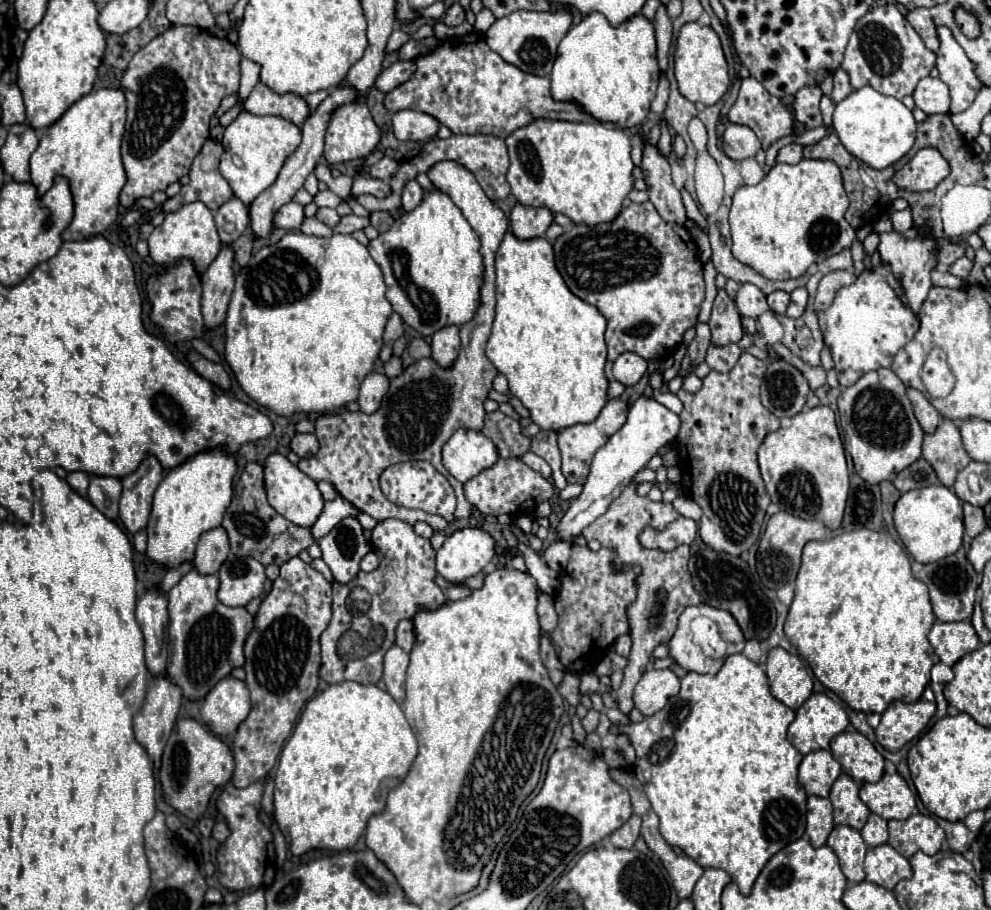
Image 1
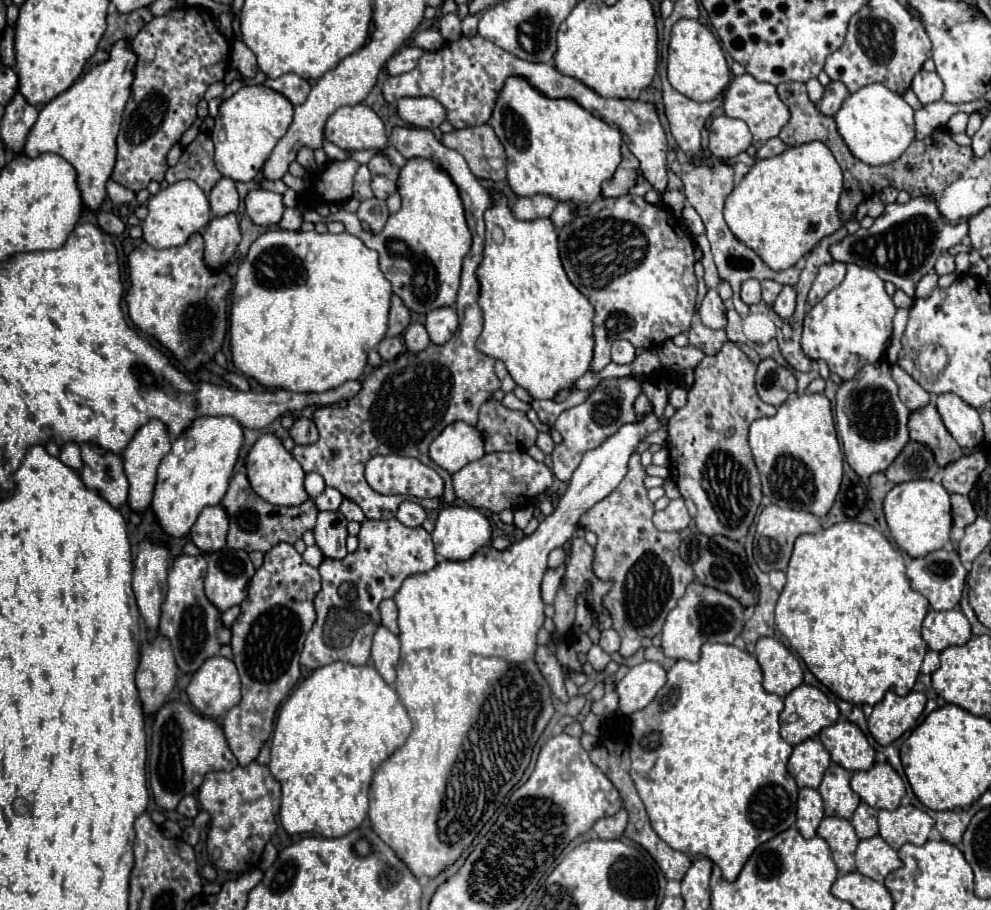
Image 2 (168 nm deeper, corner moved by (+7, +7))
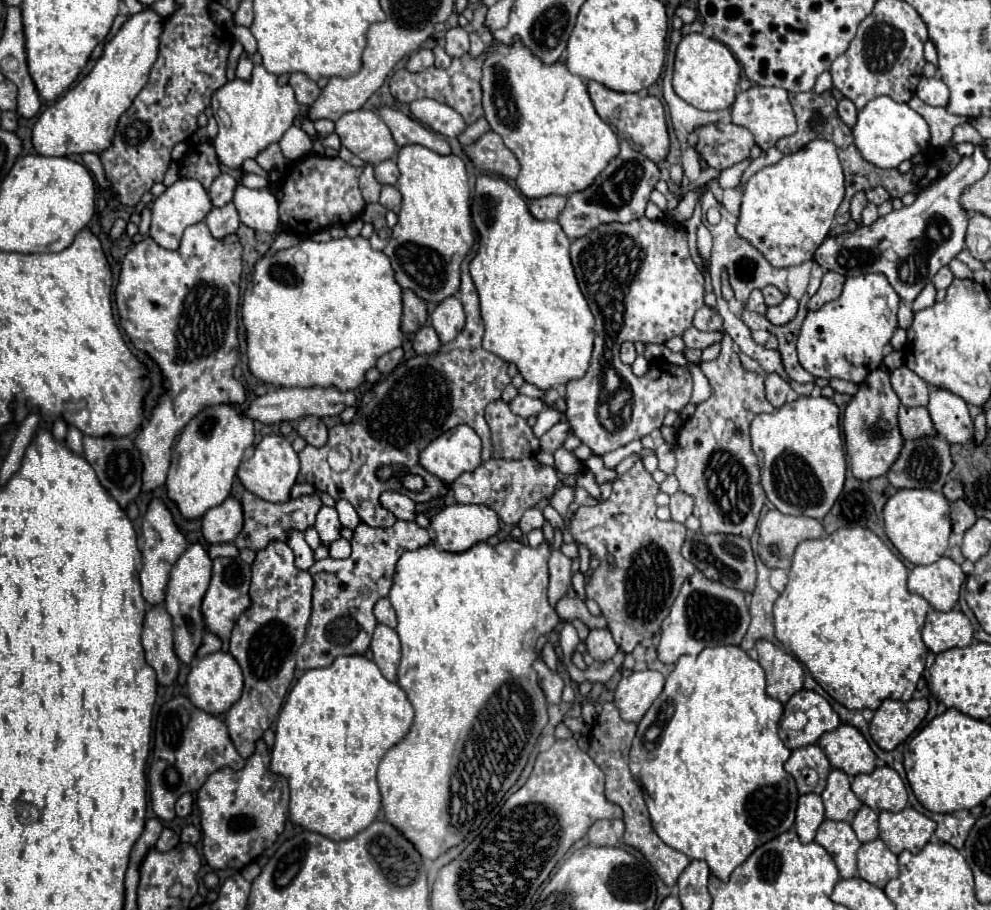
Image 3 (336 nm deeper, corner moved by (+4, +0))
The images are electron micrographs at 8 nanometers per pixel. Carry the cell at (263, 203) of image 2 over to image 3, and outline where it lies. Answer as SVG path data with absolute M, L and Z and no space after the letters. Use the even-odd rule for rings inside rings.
M243 184L235 188L233 204L239 212L239 220L253 228L255 232L267 232L275 234L277 224L279 224L279 206L277 198L269 188L261 190L251 190Z

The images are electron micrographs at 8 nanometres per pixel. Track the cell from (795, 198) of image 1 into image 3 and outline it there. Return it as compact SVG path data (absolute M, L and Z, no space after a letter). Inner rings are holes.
M811 140L805 148L783 156L777 164L765 166L749 178L743 190L737 232L775 268L803 264L813 258L813 252L829 234L843 194L843 170L835 144Z

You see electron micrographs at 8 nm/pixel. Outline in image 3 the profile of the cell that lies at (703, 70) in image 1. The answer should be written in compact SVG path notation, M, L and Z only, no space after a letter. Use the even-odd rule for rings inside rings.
M689 34L679 42L675 56L675 72L673 72L673 88L679 98L689 102L699 110L723 110L731 108L737 96L741 66L731 50L715 38L707 38L703 34Z

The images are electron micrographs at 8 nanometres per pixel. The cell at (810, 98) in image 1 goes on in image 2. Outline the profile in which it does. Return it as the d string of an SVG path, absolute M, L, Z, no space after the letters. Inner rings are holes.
M744 73L740 77L734 77L726 89L726 95L724 95L724 113L728 117L736 117L736 119L742 119L752 135L754 135L754 141L752 145L756 149L760 149L768 139L776 137L780 133L780 129L788 123L790 119L790 113L788 113L788 107L778 99L778 93L776 93L776 87L770 85L770 83L760 83L756 81L750 73Z

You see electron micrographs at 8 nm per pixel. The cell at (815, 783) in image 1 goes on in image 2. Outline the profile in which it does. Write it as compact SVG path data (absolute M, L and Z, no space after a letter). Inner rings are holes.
M818 739L802 741L794 747L788 761L788 773L796 779L798 787L818 789L824 771L830 765L830 755Z

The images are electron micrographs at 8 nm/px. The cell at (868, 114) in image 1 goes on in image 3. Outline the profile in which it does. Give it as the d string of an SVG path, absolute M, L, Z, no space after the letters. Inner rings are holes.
M879 96L859 112L857 124L853 128L853 138L863 158L879 168L897 168L903 160L911 160L917 152L929 146L931 134L927 122L909 108L909 104L899 104L889 96Z

